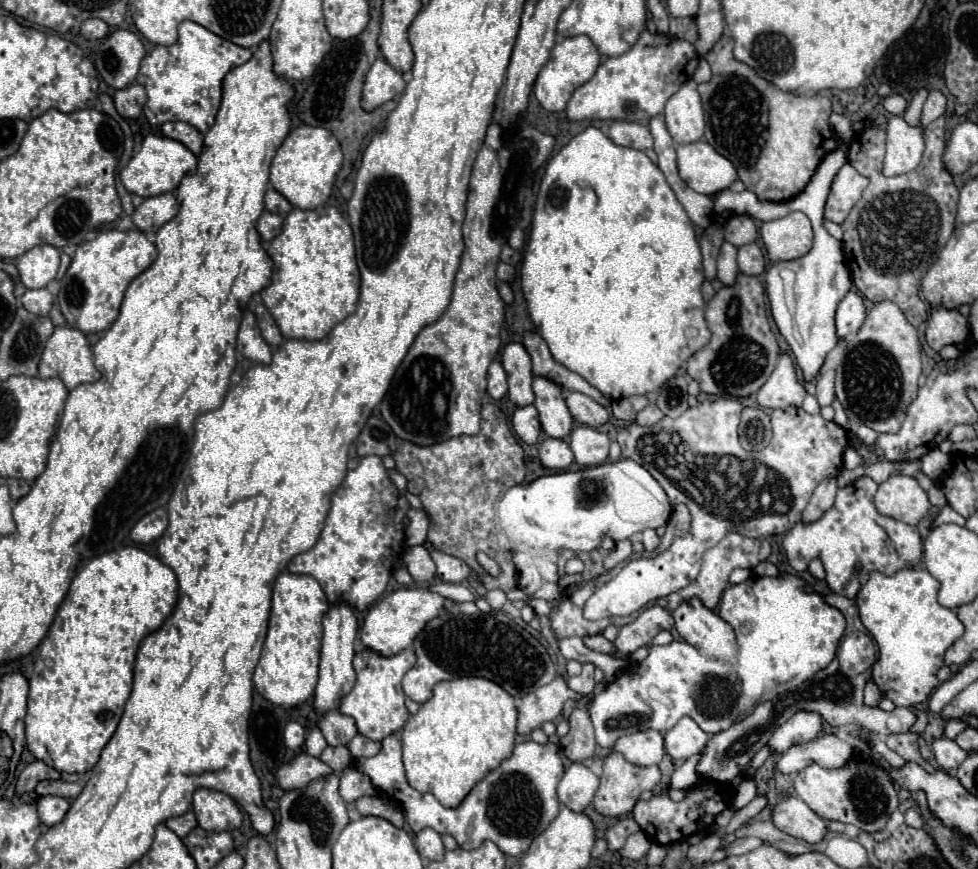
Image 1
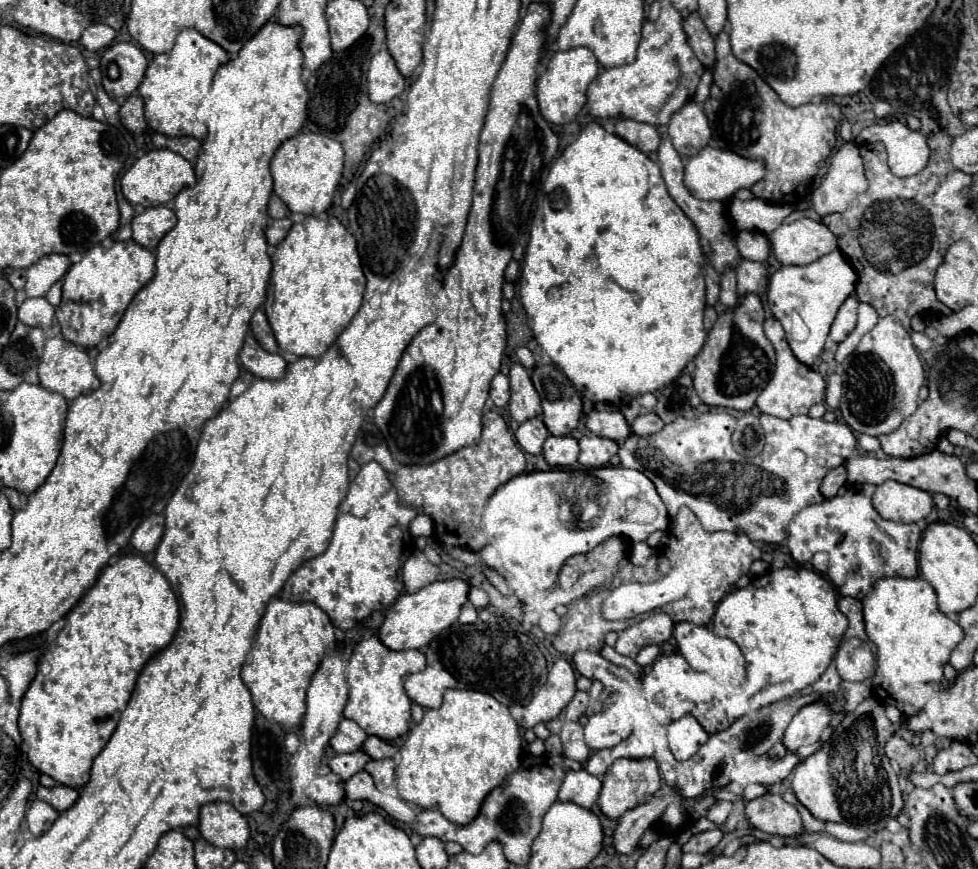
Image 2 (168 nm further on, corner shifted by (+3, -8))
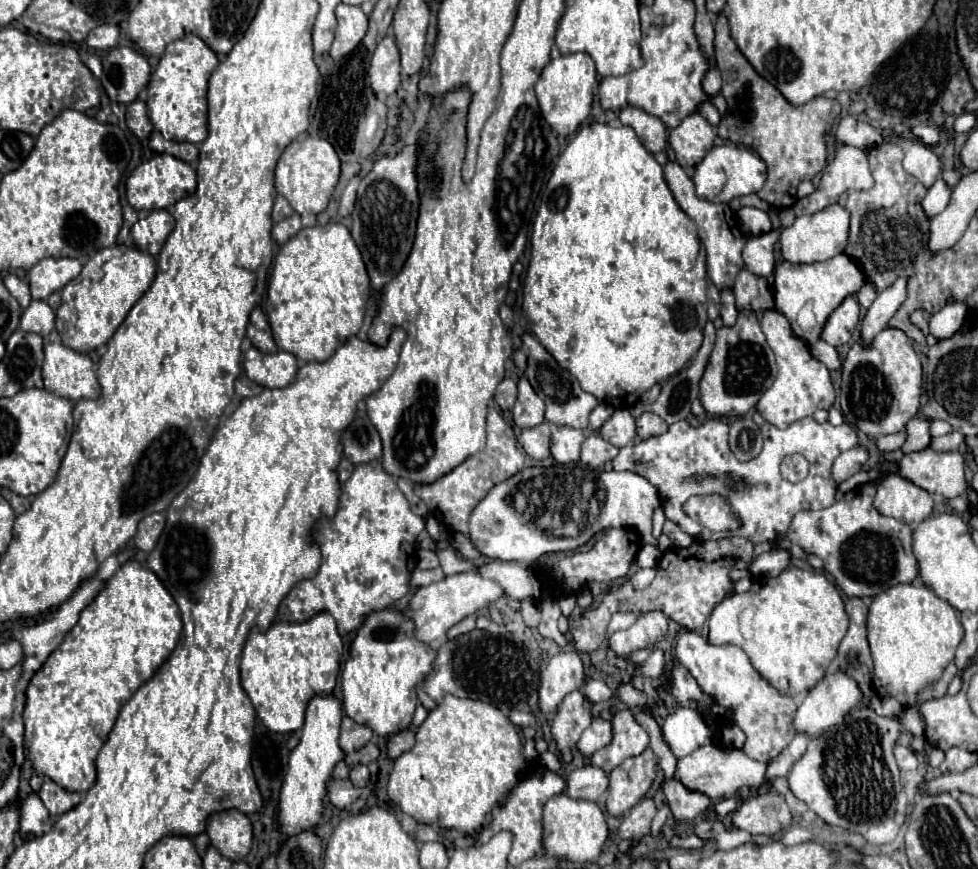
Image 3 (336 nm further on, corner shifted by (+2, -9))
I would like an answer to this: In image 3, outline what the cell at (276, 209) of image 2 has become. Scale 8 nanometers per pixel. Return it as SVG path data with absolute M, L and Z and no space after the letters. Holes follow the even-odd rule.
M278 195L276 197L276 201L274 201L273 209L272 209L272 219L274 223L278 223L280 219L286 219L288 215L292 215L294 211L292 211L292 207L290 207L290 203L282 197L282 195Z

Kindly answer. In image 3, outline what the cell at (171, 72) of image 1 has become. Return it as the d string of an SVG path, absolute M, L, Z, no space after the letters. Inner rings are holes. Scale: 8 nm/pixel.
M190 33L166 47L166 53L162 55L154 75L150 77L148 87L140 93L140 97L146 99L148 117L154 129L160 131L164 139L190 143L200 143L206 139L208 80L216 65L216 53L198 35Z

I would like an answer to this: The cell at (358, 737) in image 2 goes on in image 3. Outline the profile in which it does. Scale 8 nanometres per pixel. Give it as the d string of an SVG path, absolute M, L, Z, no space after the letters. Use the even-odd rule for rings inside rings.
M350 717L342 719L342 727L340 727L340 747L344 753L352 753L358 751L360 747L364 747L370 741L372 733L368 727L358 725L356 721L352 721Z

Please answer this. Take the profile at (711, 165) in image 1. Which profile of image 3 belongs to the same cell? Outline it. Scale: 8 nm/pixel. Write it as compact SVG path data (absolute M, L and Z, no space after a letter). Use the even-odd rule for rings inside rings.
M720 145L712 147L708 155L694 167L692 181L696 185L696 193L700 199L712 203L730 203L734 197L756 193L766 181L766 163L748 149L736 145Z

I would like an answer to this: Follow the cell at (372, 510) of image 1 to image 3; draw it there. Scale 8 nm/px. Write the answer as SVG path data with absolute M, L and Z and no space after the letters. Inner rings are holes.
M380 461L358 465L352 477L346 483L342 483L342 497L334 519L318 523L318 545L322 549L322 565L316 577L298 581L292 587L292 591L278 607L280 611L278 619L302 623L308 621L314 613L328 611L346 631L358 629L366 615L370 615L372 611L382 611L386 607L392 607L410 593L410 583L408 583L410 569L416 567L414 553L410 551L410 547L414 547L416 537L424 529L424 525L426 525L424 519L412 513L410 503L398 489L394 477L384 473Z

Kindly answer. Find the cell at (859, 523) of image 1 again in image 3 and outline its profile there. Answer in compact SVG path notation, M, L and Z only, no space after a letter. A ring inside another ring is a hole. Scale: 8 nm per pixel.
M872 483L856 487L844 495L846 499L836 501L828 509L796 513L788 529L790 543L800 545L806 555L818 555L824 561L824 571L834 577L836 585L848 597L874 597L880 591L886 591L888 587L894 587L900 583L912 583L918 575L916 557L912 555L912 529L902 521L880 515L872 505L874 495L876 495L876 489L872 487Z

